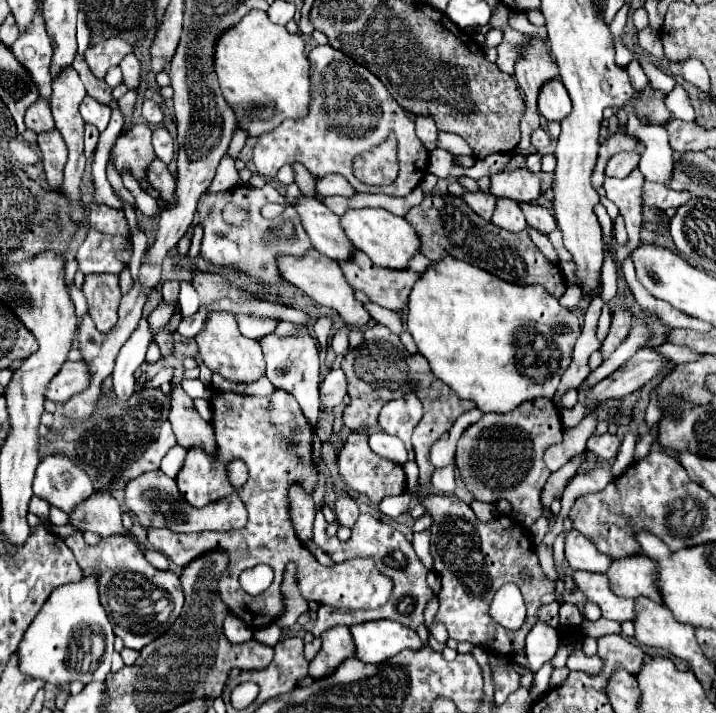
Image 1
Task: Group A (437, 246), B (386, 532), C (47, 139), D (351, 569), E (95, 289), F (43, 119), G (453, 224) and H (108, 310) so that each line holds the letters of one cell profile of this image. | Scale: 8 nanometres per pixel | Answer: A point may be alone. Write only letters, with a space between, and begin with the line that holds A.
A G
B
C
D
E H
F

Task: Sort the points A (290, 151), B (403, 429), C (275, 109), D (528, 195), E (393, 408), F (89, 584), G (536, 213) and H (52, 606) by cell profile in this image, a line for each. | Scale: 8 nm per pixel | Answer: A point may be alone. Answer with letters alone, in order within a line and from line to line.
A
B E
C
D
F H
G

